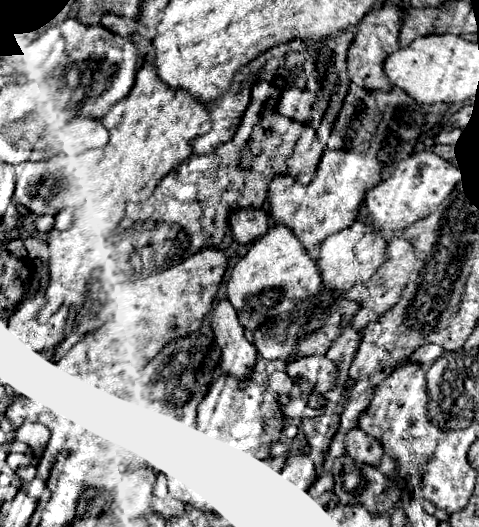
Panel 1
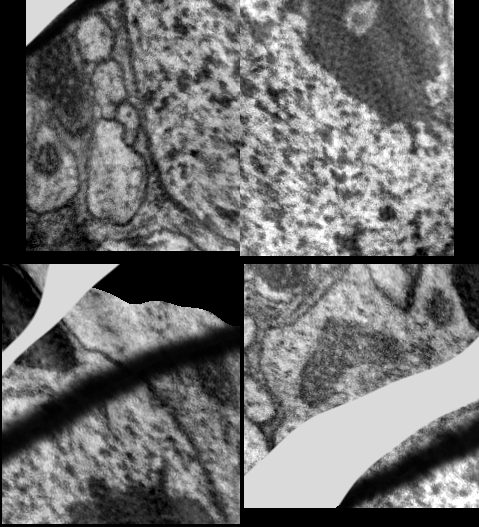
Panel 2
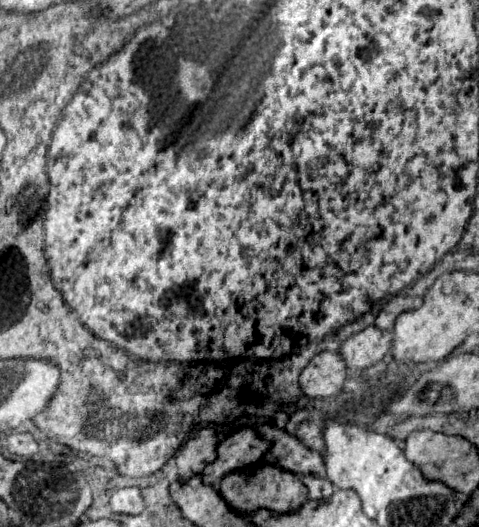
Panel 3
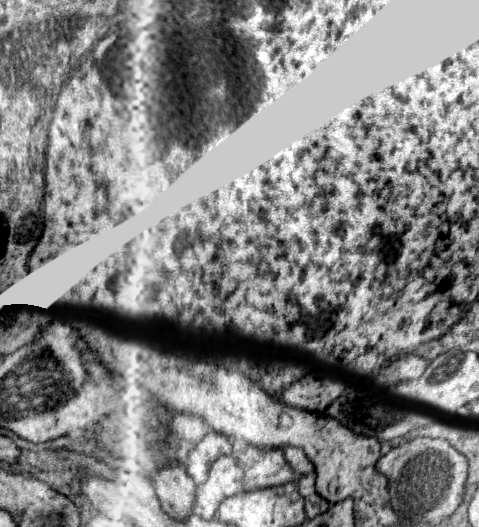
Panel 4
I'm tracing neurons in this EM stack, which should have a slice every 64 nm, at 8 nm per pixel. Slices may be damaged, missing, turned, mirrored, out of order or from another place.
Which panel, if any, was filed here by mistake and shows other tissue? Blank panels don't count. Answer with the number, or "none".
1

